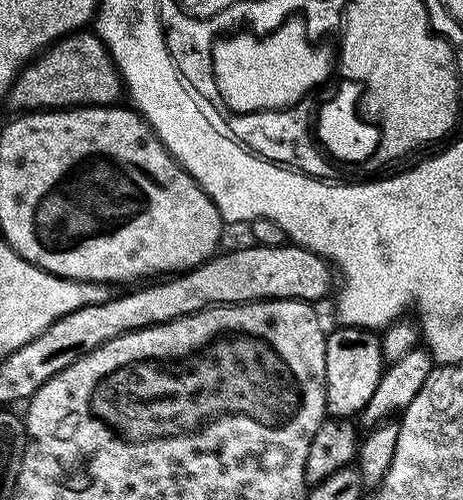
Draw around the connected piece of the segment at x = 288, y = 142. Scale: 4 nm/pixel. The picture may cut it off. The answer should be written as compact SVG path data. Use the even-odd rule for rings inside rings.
M301 102L292 105L291 108L274 112L232 114L232 130L242 138L243 146L250 152L264 152L270 158L288 160L288 162L304 168L304 174L307 174L313 182L330 182L334 179L333 167L320 164L320 160L325 157L325 153L321 151L314 139L313 112L314 108L311 103ZM304 112L307 112L311 117L304 120ZM260 120L264 120L264 148L260 148L260 140L256 140L256 136L260 136Z

